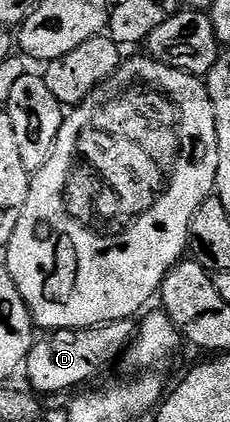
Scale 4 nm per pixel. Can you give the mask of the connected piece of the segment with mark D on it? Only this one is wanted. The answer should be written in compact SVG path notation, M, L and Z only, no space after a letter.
M129 318L89 326L83 330L55 330L39 337L24 363L24 375L31 391L39 395L58 394L73 386L85 387L89 378L94 378L114 357L127 349L136 333L136 326Z

